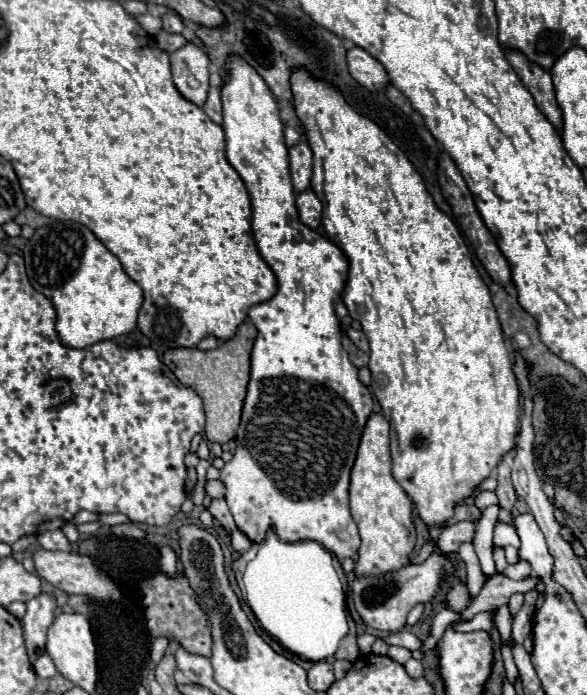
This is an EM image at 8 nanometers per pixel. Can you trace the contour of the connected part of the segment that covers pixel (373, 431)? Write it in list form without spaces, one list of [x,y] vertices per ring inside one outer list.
[[[370,415],[350,475],[349,507],[362,537],[358,561],[354,567],[356,577],[378,577],[384,571],[398,571],[410,563],[410,555],[416,547],[414,505],[406,491],[392,477],[388,435],[388,421],[382,415]]]

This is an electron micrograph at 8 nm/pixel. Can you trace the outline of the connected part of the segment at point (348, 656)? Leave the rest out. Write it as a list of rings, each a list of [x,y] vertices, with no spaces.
[[[354,627],[350,629],[350,633],[340,641],[340,647],[338,647],[338,651],[336,651],[336,659],[346,659],[346,661],[350,661],[350,663],[354,663],[358,657],[360,657],[362,653],[360,653],[360,649],[358,649],[358,645],[356,645],[356,633],[354,633]]]

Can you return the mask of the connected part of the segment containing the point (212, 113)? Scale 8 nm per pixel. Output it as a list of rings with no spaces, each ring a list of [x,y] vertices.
[[[212,87],[208,91],[208,101],[204,103],[204,113],[218,125],[222,125],[222,99],[220,99],[220,89]]]

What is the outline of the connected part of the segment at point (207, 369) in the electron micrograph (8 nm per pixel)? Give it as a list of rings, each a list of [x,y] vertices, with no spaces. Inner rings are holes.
[[[246,319],[236,335],[226,341],[224,345],[218,345],[212,351],[200,351],[196,347],[178,347],[168,349],[164,353],[164,365],[178,377],[178,381],[184,387],[194,389],[200,399],[204,401],[206,411],[206,437],[212,443],[228,443],[234,439],[238,423],[240,423],[240,411],[246,397],[246,383],[250,379],[250,351],[256,339],[256,327]]]

